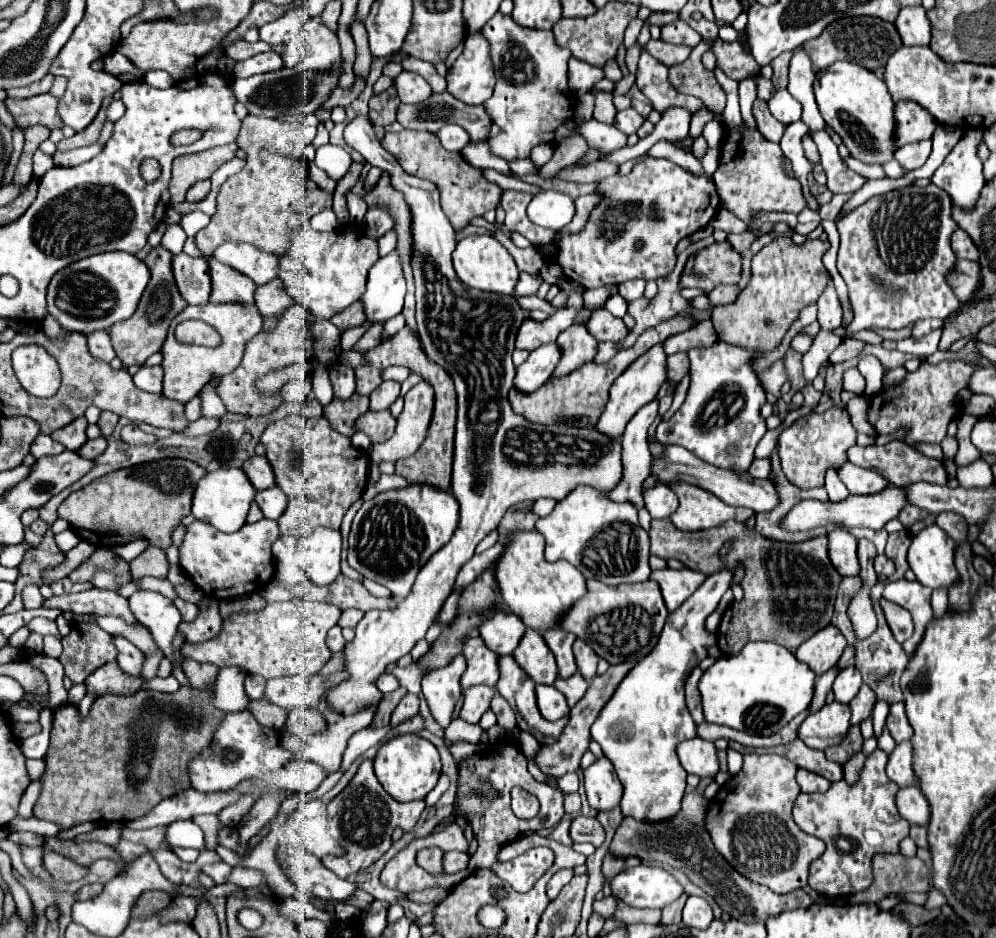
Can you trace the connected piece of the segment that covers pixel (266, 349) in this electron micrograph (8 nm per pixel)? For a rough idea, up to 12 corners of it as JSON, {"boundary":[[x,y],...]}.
{"boundary":[[292,303],[270,333],[248,341],[216,395],[228,413],[266,415],[280,405],[254,387],[276,367],[306,363],[318,321]]}

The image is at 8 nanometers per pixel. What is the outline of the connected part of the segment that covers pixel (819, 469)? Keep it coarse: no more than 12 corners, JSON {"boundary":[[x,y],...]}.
{"boundary":[[848,411],[810,413],[778,439],[786,479],[824,485],[856,445]]}

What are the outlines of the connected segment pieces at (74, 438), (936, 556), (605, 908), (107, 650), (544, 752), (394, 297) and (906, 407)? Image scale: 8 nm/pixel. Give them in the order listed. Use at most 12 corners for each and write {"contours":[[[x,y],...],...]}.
{"contours":[[[86,417],[54,431],[52,439],[78,451],[86,437]],[[940,527],[920,531],[910,569],[930,589],[960,583],[958,543]],[[616,897],[594,901],[594,911],[602,917],[612,917],[616,911]],[[72,623],[60,663],[72,683],[118,655],[94,623]],[[632,663],[612,665],[590,681],[554,745],[534,755],[542,773],[580,767],[590,727]],[[398,251],[368,273],[366,319],[388,321],[404,307]],[[922,361],[870,399],[880,435],[940,443],[974,365]]]}

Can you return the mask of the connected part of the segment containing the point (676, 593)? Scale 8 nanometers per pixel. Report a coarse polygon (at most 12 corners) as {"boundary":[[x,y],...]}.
{"boundary":[[652,571],[668,611],[674,611],[704,583],[704,573]]}

